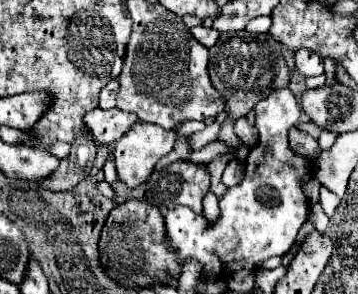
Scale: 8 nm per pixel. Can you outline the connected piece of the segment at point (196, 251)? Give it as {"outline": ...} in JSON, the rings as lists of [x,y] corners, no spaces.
{"outline":[[[277,89],[269,97],[259,101],[253,107],[253,111],[257,115],[255,129],[259,133],[259,139],[249,151],[243,181],[239,185],[227,189],[223,193],[223,197],[219,199],[221,217],[215,223],[209,223],[203,213],[197,215],[191,209],[187,209],[185,205],[177,205],[165,213],[165,237],[167,237],[171,253],[177,257],[179,267],[183,267],[187,263],[187,259],[195,259],[201,263],[201,269],[205,273],[211,273],[211,271],[213,273],[225,273],[225,271],[233,273],[233,271],[241,271],[241,269],[255,271],[269,257],[285,255],[291,249],[291,245],[295,243],[297,231],[307,221],[309,201],[303,193],[303,183],[305,183],[303,179],[311,173],[311,161],[307,157],[291,151],[289,141],[287,141],[289,129],[297,123],[299,115],[301,115],[299,103],[297,103],[295,95],[291,93],[291,89]]]}

